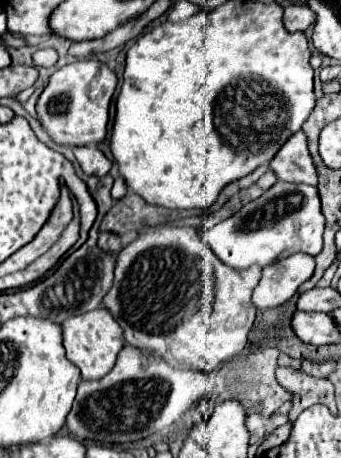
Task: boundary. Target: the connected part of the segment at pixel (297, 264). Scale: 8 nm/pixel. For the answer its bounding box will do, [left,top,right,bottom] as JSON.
[253,252,315,310]

